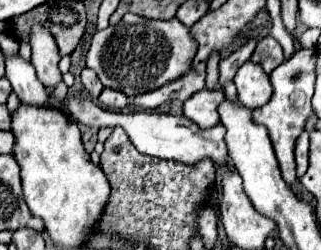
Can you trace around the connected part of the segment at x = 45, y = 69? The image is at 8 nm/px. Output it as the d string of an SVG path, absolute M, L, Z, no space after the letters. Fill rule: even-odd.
M35 25L35 29L31 31L31 63L37 69L37 77L39 81L47 87L53 89L57 83L61 83L61 71L57 67L59 63L59 51L55 45L55 39L51 33L47 33L47 29L43 29L41 25Z

